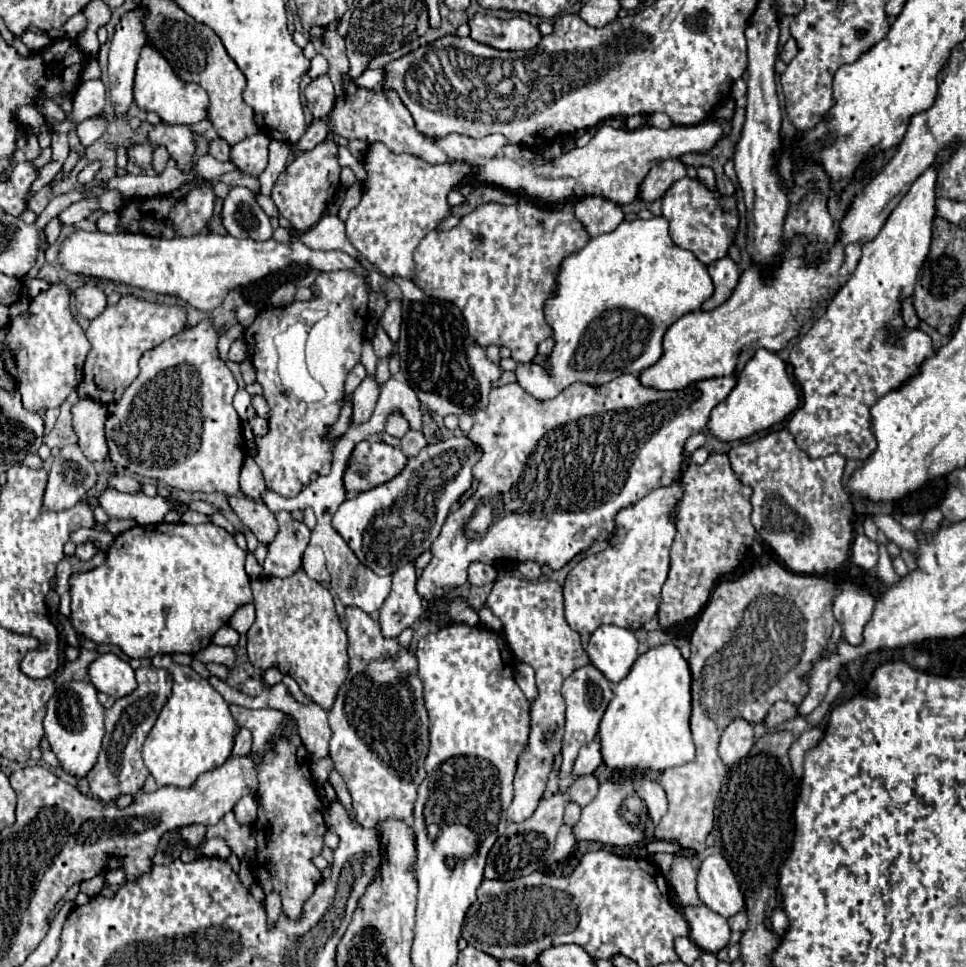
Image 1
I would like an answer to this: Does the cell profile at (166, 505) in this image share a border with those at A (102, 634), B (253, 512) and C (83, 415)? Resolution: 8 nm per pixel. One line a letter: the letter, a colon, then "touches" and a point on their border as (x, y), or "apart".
A: touches (150, 524)
B: apart
C: apart

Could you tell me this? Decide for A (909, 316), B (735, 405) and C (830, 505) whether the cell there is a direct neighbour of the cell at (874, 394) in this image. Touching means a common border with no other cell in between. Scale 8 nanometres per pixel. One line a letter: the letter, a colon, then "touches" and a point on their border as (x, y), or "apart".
A: touches (901, 314)
B: touches (796, 386)
C: touches (806, 453)

